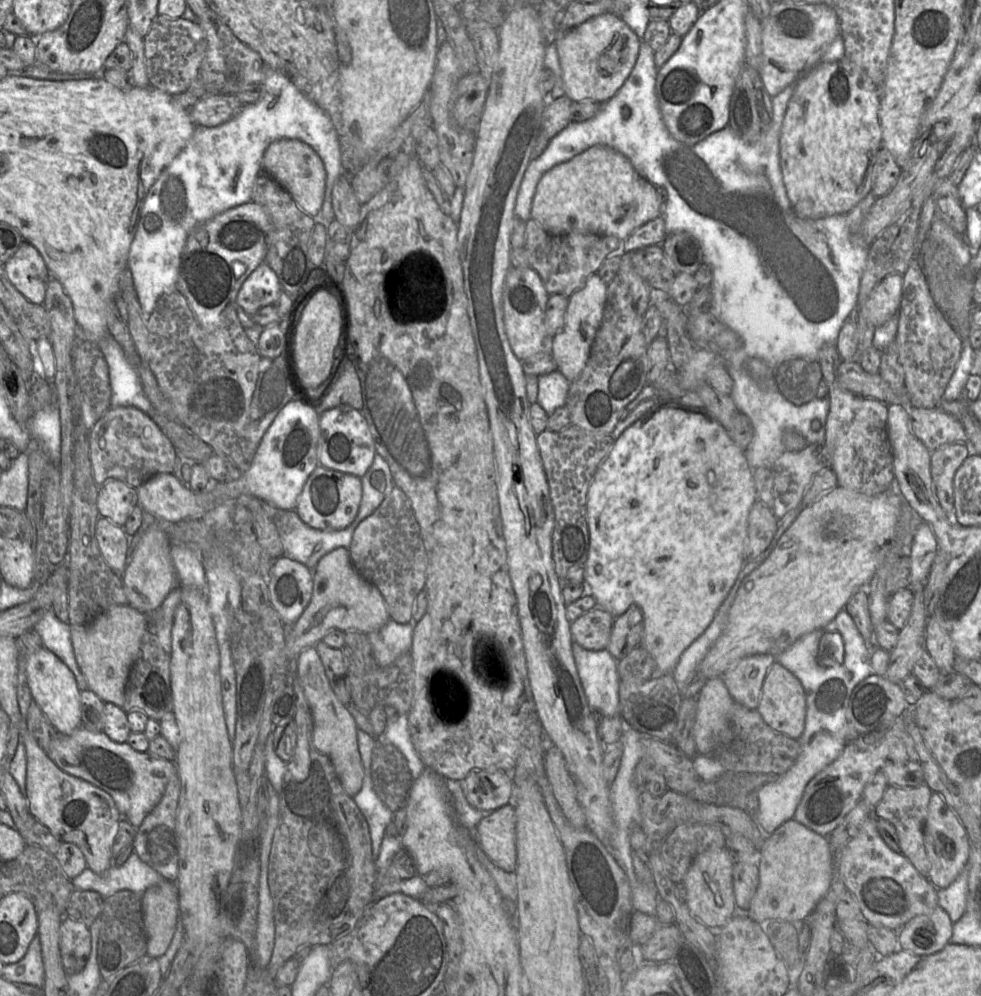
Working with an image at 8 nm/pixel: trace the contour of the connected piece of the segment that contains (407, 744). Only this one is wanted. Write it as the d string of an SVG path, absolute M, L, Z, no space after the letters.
M386 711L386 727L384 731L376 737L381 742L389 742L394 745L404 755L412 778L418 778L426 769L420 760L411 741L408 715L389 715Z

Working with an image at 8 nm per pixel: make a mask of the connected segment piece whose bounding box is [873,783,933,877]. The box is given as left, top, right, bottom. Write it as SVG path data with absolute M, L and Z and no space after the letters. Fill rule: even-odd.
M926 783L914 787L888 786L881 800L873 809L873 814L876 818L885 819L894 825L899 839L900 852L923 877L928 876L929 872L924 827L932 793L933 791Z

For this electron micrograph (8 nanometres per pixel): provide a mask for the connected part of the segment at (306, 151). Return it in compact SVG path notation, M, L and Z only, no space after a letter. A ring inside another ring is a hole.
M295 138L271 142L262 157L262 171L277 181L304 212L318 217L325 194L326 171L323 161L310 145Z

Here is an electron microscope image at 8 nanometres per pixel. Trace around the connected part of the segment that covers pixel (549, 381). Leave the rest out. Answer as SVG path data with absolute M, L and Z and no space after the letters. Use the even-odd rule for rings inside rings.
M560 371L538 376L538 396L537 403L550 416L557 408L566 405L570 383Z

